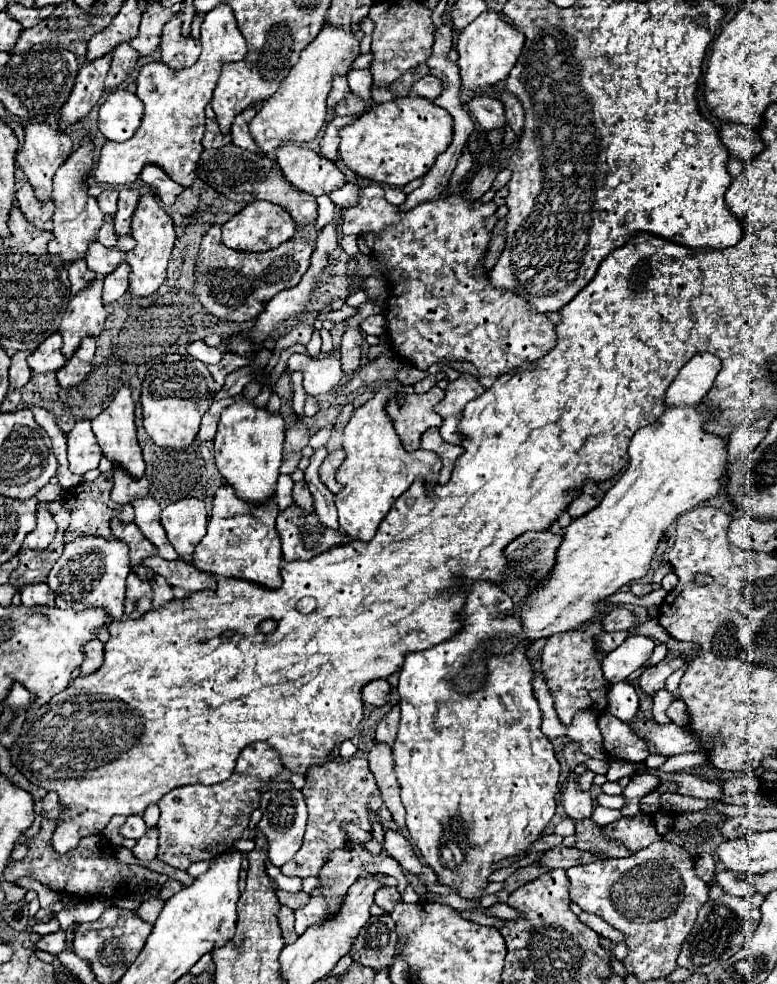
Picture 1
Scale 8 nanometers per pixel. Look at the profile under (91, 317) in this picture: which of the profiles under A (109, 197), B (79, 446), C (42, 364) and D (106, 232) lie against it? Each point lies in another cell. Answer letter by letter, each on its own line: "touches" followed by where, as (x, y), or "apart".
A: apart
B: apart
C: touches (61, 345)
D: apart

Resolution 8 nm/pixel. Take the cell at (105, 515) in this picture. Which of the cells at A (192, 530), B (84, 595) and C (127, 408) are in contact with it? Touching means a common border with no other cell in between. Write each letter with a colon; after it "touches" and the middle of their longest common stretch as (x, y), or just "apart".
A: apart
B: touches (89, 535)
C: apart

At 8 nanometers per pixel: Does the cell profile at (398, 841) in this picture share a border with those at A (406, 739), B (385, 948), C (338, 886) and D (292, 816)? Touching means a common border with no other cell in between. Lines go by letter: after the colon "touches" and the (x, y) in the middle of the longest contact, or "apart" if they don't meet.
A: touches (424, 862)
B: apart
C: touches (390, 855)
D: apart

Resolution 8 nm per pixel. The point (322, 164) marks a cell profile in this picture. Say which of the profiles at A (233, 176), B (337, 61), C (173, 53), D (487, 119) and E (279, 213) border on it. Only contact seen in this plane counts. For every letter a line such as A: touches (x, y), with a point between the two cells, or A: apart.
A: touches (291, 183)
B: touches (288, 142)
C: apart
D: apart
E: apart

